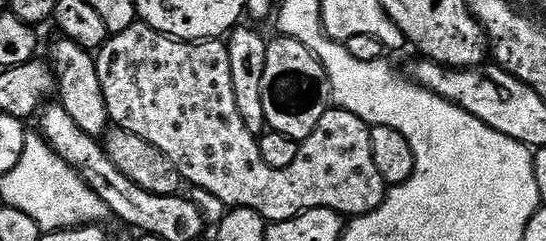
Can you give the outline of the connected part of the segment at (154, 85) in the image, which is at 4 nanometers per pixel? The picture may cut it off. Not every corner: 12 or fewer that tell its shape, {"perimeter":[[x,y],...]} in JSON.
{"perimeter":[[137,22],[95,57],[109,121],[269,222],[384,201],[335,106],[266,166],[223,39]]}

